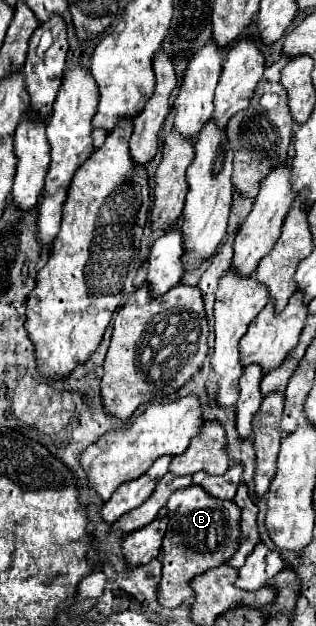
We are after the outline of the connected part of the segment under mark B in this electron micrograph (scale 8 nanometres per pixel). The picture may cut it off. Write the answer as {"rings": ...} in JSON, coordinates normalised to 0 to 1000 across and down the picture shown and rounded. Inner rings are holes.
{"rings":[[[778,772],[753,778],[741,800],[696,800],[658,794],[658,788],[633,781],[633,775],[563,781],[538,794],[525,807],[525,819],[532,819],[532,845],[513,867],[513,928],[500,935],[500,960],[513,970],[544,973],[576,963],[601,963],[614,954],[614,944],[601,938],[608,922],[639,919],[646,912],[690,906],[703,899],[759,909],[778,890],[797,883],[797,877],[823,867],[816,839],[810,839],[816,810],[791,797]],[[753,810],[766,813],[766,832]],[[759,842],[766,842],[766,858],[759,858]]]}

